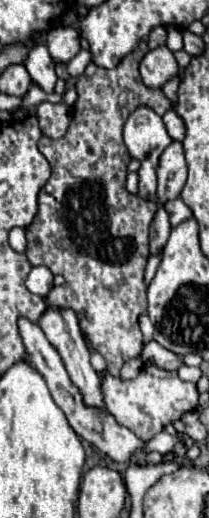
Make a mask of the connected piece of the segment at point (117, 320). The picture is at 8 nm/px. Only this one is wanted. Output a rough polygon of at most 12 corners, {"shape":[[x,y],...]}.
{"shape":[[88,64],[26,256],[112,376],[138,358],[148,228],[122,126],[172,102]]}

